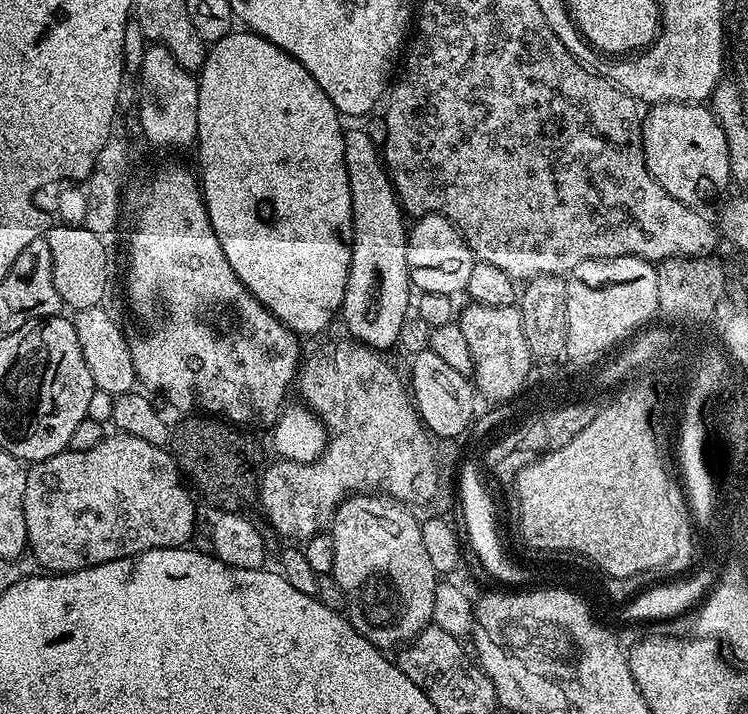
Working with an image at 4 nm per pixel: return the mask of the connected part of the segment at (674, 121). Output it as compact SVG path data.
M674 102L653 104L643 113L640 125L644 161L658 186L670 194L670 198L678 198L678 202L689 206L700 206L703 200L712 200L724 192L732 179L730 157L727 153L726 134L716 120L711 107L700 102Z

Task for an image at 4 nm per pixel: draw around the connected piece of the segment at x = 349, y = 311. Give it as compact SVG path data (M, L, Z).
M348 128L344 133L344 161L350 182L350 198L352 199L352 261L350 274L346 282L342 320L348 327L347 335L377 350L385 350L400 336L404 328L404 319L410 316L410 305L414 300L414 289L408 279L408 263L406 262L406 231L405 213L392 187L392 178L384 166L381 149L372 141L368 132L360 128Z

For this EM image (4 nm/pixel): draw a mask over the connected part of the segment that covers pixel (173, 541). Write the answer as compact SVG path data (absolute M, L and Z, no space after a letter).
M117 437L90 450L65 450L33 463L26 478L24 513L27 551L34 551L40 557L40 564L52 574L77 572L102 562L141 556L152 548L183 548L191 541L188 539L192 531L198 528L187 497L177 485L172 462L159 444L142 442L142 438Z

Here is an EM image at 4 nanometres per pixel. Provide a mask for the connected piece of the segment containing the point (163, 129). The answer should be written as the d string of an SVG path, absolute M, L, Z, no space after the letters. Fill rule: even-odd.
M152 44L142 58L138 73L140 91L139 114L143 138L156 148L192 148L198 134L197 77L186 71L161 44Z

